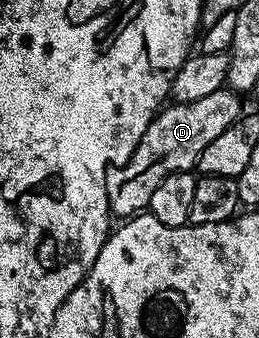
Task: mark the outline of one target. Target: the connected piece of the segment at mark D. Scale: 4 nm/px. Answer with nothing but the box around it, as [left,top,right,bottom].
[107,89,243,217]

